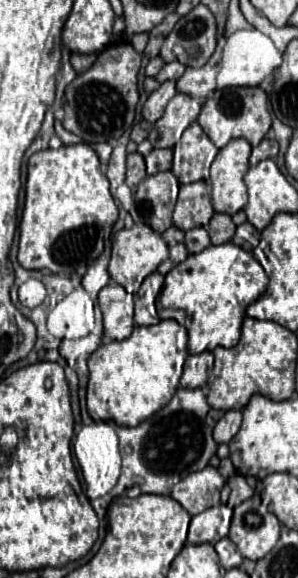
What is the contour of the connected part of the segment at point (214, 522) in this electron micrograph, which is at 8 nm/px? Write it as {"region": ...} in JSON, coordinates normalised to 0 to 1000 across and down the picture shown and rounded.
{"region":[[[758,872],[688,881],[681,888],[641,894],[628,938],[641,943],[668,939],[721,941],[765,927],[782,882]]]}

